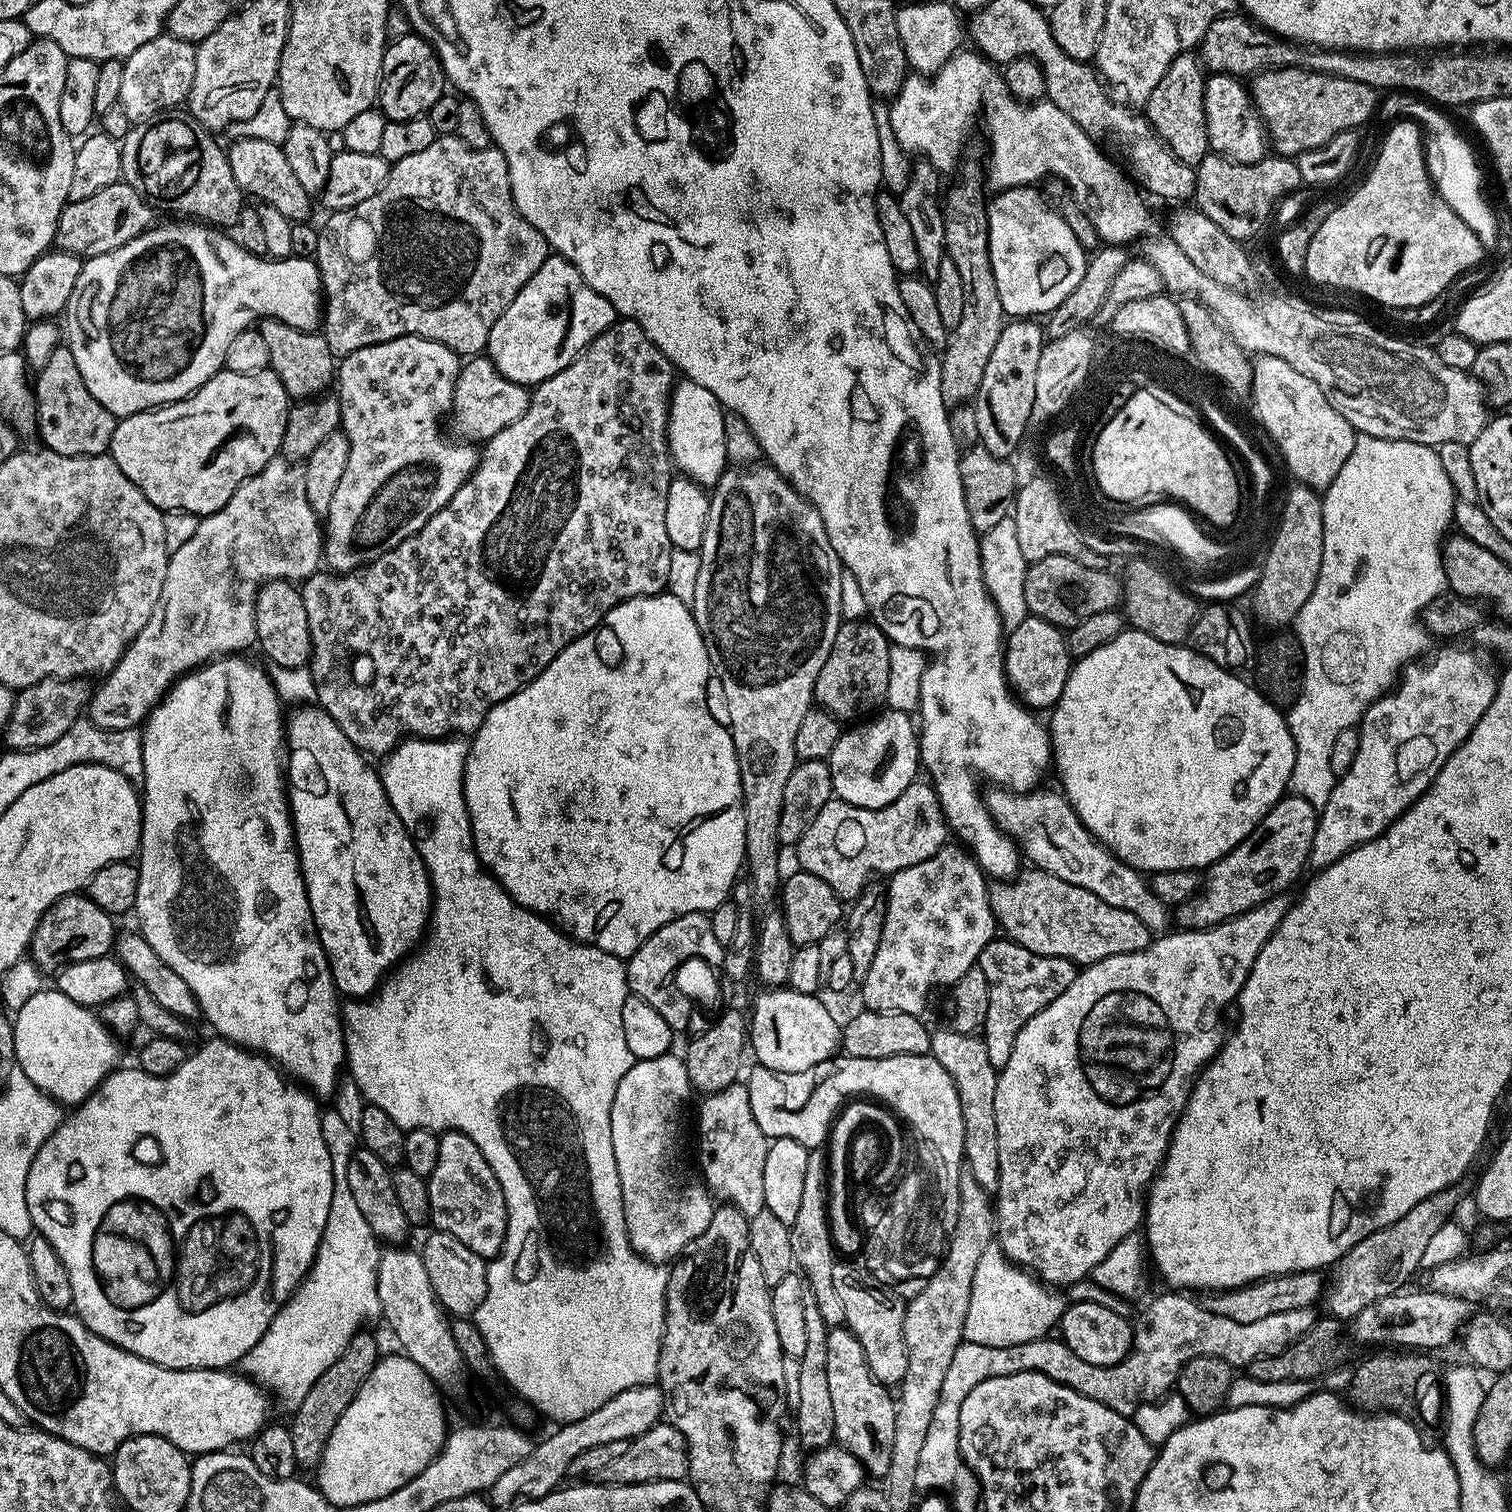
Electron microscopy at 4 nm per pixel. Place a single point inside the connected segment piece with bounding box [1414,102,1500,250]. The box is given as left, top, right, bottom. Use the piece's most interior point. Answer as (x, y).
(1452, 166)

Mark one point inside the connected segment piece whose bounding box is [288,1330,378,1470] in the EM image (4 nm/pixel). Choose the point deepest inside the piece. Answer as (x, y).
(315, 1415)

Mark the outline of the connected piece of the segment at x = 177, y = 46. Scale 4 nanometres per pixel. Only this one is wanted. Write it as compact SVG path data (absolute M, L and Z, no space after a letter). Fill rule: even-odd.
M161 34L138 46L134 54L124 61L120 105L133 122L160 112L176 110L187 101L188 91L194 82L196 44L177 36Z

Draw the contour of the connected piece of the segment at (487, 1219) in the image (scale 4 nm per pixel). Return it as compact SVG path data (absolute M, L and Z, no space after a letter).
M444 1130L439 1133L438 1160L434 1170L426 1177L430 1202L430 1224L437 1232L454 1234L458 1242L470 1246L474 1254L485 1258L500 1255L500 1248L506 1238L508 1211L502 1186L490 1170L490 1162L474 1146L466 1134Z

